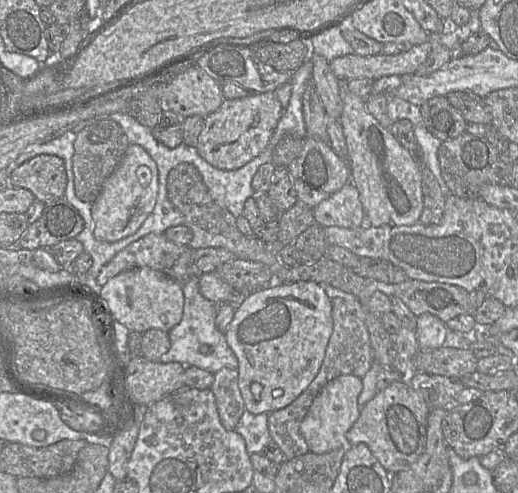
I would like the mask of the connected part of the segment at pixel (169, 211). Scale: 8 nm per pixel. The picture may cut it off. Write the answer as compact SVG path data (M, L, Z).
M149 141L149 142L142 142L143 147L152 151L152 156L156 159L157 164L159 166L160 173L158 174L158 185L159 193L158 198L156 201L156 208L154 210L153 215L149 215L144 224L141 228L139 228L134 234L130 235L133 237L133 242L137 241L138 239L142 238L143 236L149 233L164 233L170 227L179 226L184 224L184 218L182 214L174 208L167 196L167 179L165 179L163 174L163 167L164 163L160 163L158 155L154 153L160 153L160 149L164 149L161 143Z

